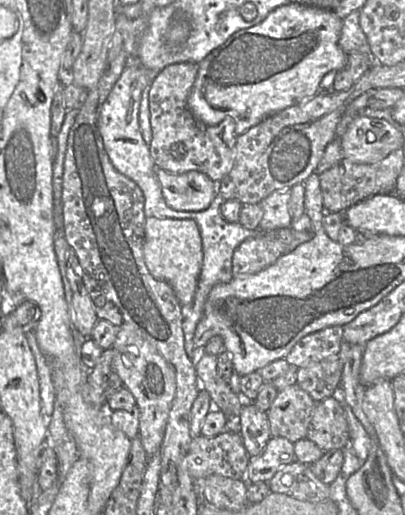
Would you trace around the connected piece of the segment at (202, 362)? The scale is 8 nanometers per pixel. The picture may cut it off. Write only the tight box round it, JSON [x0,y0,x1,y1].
[196,352,251,420]

